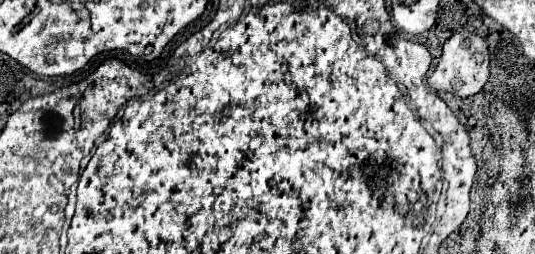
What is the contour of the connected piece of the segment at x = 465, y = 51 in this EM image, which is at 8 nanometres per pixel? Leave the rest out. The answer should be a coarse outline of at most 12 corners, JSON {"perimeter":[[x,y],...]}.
{"perimeter":[[453,33],[429,77],[435,91],[471,97],[489,79],[489,45]]}

